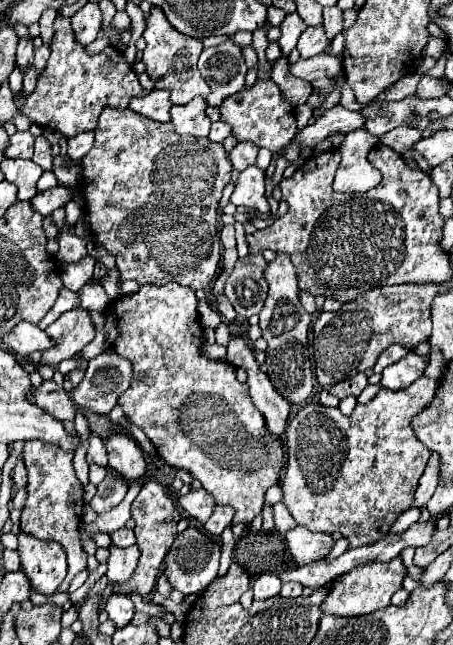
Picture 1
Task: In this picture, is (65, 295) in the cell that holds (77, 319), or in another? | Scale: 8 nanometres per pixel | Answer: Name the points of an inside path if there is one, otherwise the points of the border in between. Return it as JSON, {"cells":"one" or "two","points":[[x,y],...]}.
{"cells":"two","points":[[45,331],[45,328],[55,322],[55,320],[58,320],[63,312],[68,312],[77,307]]}

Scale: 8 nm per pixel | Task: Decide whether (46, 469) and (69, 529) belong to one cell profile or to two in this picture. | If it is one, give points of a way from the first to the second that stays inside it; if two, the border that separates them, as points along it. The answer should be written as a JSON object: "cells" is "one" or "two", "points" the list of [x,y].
{"cells":"one","points":[[62,485]]}

